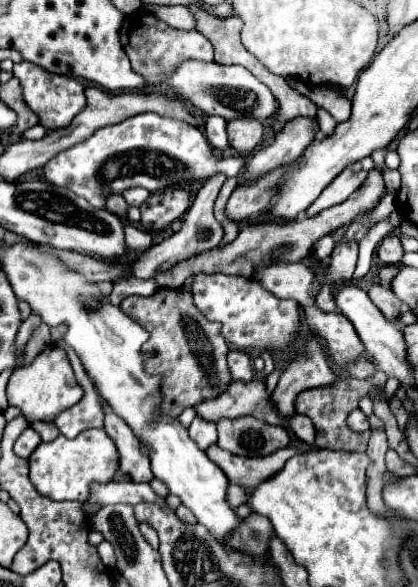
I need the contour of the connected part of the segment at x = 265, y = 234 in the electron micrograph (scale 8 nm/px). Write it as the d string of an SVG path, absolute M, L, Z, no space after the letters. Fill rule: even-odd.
M379 167L371 169L365 183L343 203L329 207L325 211L321 211L315 217L305 217L305 219L297 219L291 223L259 223L259 225L245 225L237 239L229 245L221 245L215 247L207 253L199 253L193 255L185 261L179 261L177 265L157 273L157 277L153 277L157 281L159 287L171 287L177 289L183 285L185 279L189 279L191 275L197 273L225 273L225 275L241 275L241 277L251 277L253 271L269 267L269 265L277 265L277 263L299 263L301 259L309 257L313 251L315 241L319 241L321 237L353 223L361 213L371 211L375 207L375 203L383 197L385 191L385 183L383 183L383 173Z

